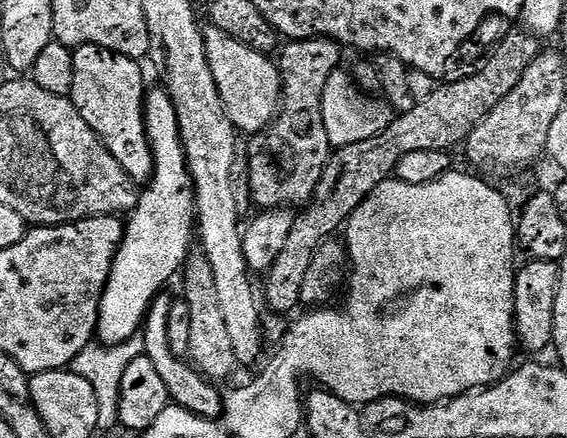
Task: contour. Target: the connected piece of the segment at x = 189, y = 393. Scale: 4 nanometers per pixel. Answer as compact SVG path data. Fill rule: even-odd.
M159 294L146 311L146 319L142 321L140 335L142 337L142 350L152 362L152 366L160 373L164 387L168 389L171 401L180 405L184 410L194 412L197 416L218 418L222 415L224 396L217 392L215 385L207 380L189 359L172 354L172 346L168 342L168 314L172 314L175 297L173 295Z

